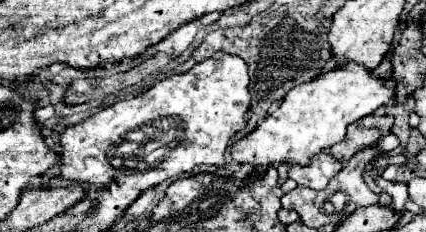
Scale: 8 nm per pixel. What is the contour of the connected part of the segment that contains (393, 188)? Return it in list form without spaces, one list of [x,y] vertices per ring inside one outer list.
[[[379,176],[375,182],[377,182],[377,186],[379,186],[383,192],[387,192],[387,194],[393,198],[393,208],[395,208],[395,210],[399,210],[399,212],[403,212],[403,210],[405,210],[405,202],[409,200],[407,184],[387,182],[387,180],[385,180],[385,178],[381,178],[381,176]]]

